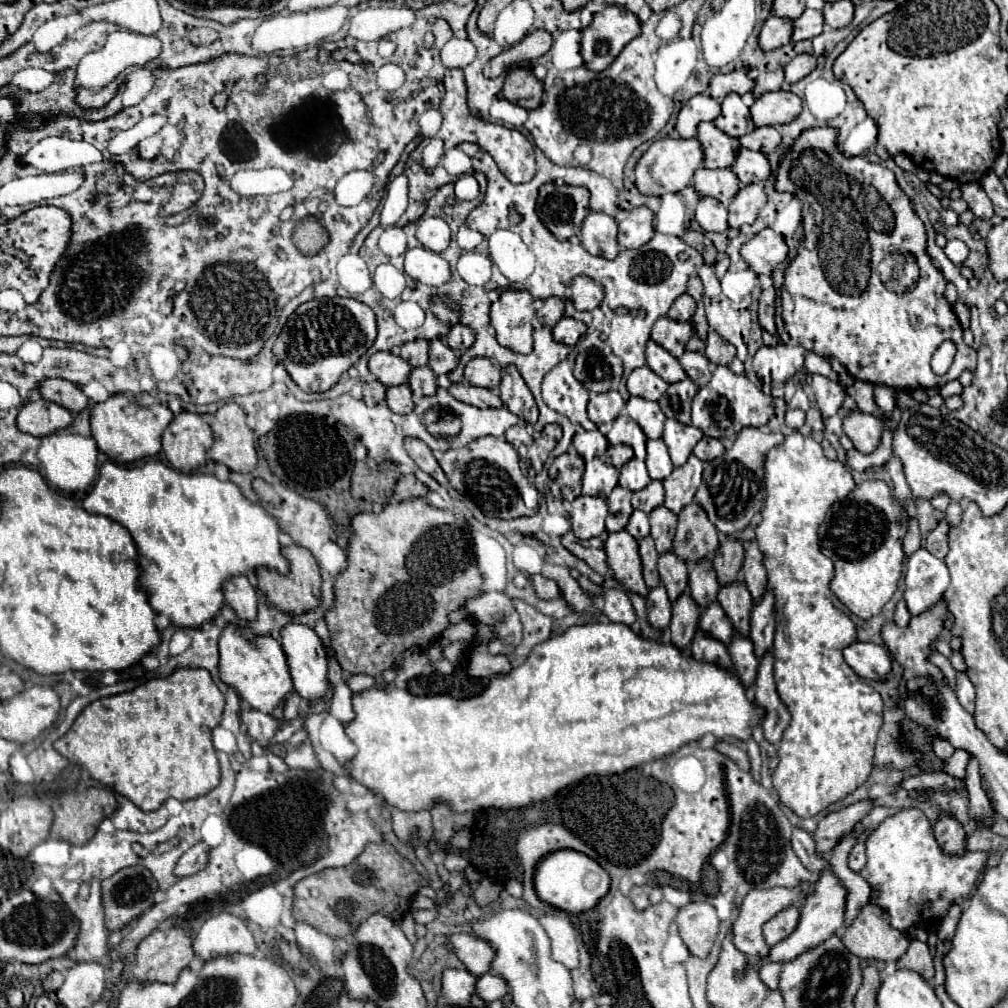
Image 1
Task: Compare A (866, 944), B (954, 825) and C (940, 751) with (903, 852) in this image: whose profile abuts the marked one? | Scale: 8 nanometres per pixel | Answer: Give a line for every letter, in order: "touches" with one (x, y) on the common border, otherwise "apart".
A: touches (889, 917)
B: touches (940, 844)
C: apart

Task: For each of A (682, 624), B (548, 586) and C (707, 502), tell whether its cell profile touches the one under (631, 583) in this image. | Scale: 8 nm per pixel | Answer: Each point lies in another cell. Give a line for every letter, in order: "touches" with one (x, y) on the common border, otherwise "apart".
A: apart
B: apart
C: apart

